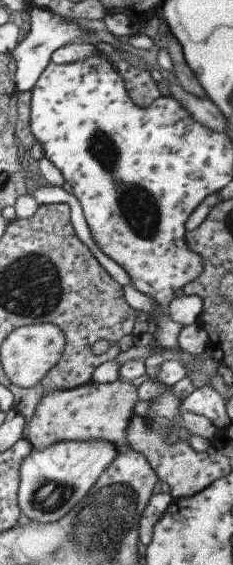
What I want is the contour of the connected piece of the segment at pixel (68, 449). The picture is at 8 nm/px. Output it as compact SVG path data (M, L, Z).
M64 440L44 449L33 448L21 465L20 510L31 521L52 523L79 504L99 476L117 457L115 445L104 440Z

